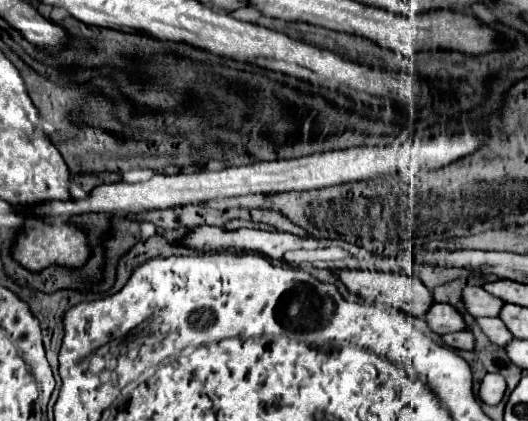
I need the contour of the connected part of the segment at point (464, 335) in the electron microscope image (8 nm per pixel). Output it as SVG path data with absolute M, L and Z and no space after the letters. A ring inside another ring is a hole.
M454 332L446 334L444 342L456 350L474 350L474 334L472 332Z

